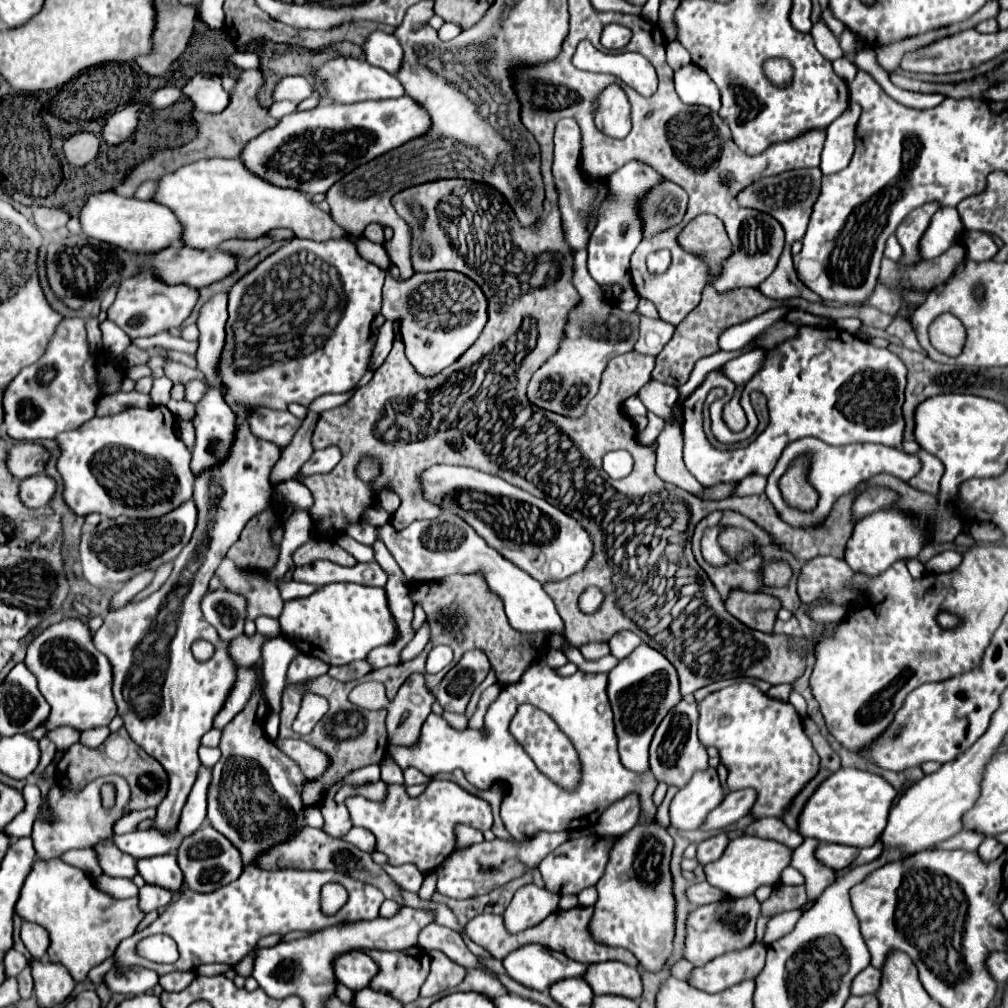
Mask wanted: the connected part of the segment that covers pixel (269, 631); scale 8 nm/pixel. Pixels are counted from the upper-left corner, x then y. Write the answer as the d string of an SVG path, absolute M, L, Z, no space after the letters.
M259 616L255 620L255 624L257 624L257 634L267 636L267 638L275 638L279 634L279 630L281 630L277 618L269 618L269 616Z

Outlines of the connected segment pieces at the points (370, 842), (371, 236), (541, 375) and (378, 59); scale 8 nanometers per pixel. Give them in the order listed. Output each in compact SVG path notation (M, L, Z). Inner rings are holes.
M351 828L345 836L341 836L341 840L365 850L365 852L373 852L375 850L375 836L365 830L365 828Z
M370 223L362 234L370 241L380 243L384 237L384 226L378 223Z
M585 249L573 250L573 284L581 296L581 304L573 310L571 330L565 330L561 350L531 376L531 382L527 386L527 396L533 404L567 418L581 418L585 414L587 402L599 390L601 372L605 370L607 362L619 354L633 350L639 338L637 312L627 314L619 310L617 304L607 302L601 288L597 288L595 280L587 272L587 256Z
M371 32L363 44L363 56L369 64L379 66L387 70L389 74L395 74L401 66L401 46L395 36L385 34L385 32Z

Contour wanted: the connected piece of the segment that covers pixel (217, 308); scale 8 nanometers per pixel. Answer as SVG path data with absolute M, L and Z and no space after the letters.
M217 292L199 310L197 368L205 374L205 382L219 390L221 384L217 378L217 366L225 344L225 322L227 322L227 292Z

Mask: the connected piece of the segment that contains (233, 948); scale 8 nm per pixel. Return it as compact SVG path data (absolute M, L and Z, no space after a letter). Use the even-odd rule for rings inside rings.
M245 866L243 874L225 888L219 888L211 894L197 894L193 890L185 890L177 902L169 904L165 912L145 930L135 932L125 938L117 948L117 966L143 966L155 970L157 974L167 974L175 970L195 970L201 964L223 962L235 966L243 960L263 936L269 934L289 934L293 930L309 930L317 932L321 928L329 928L341 922L355 920L373 920L379 916L379 906L385 896L379 888L353 880L341 872L317 872L317 870L295 870L295 868L279 868L279 870L263 870L259 866ZM327 882L339 882L347 888L349 900L335 914L325 916L319 906L321 886ZM151 934L167 934L179 946L179 960L175 964L155 964L137 954L137 944L145 936Z

